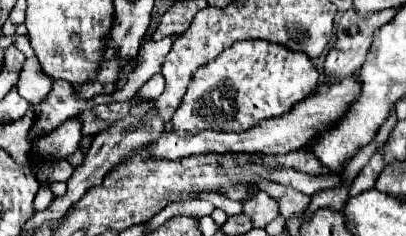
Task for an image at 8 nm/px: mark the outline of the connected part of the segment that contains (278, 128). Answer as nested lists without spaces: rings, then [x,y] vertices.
[[[357,76],[345,78],[343,82],[333,82],[305,98],[305,102],[299,102],[285,114],[285,118],[269,118],[269,122],[261,122],[261,126],[253,126],[253,130],[241,132],[241,134],[217,134],[215,130],[203,130],[201,134],[177,134],[175,130],[163,130],[161,138],[155,140],[149,146],[143,146],[137,154],[139,156],[153,156],[153,158],[183,158],[189,154],[205,154],[205,152],[249,152],[249,154],[265,154],[265,156],[277,156],[277,154],[287,154],[293,150],[299,150],[307,146],[307,142],[319,134],[321,130],[327,130],[337,118],[341,118],[347,110],[347,106],[357,98],[359,86],[357,86]]]

